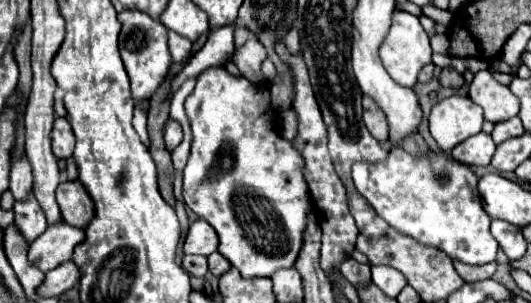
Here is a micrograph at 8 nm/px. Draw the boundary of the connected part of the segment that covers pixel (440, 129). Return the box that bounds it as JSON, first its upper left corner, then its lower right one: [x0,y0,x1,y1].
[430,94,482,152]

